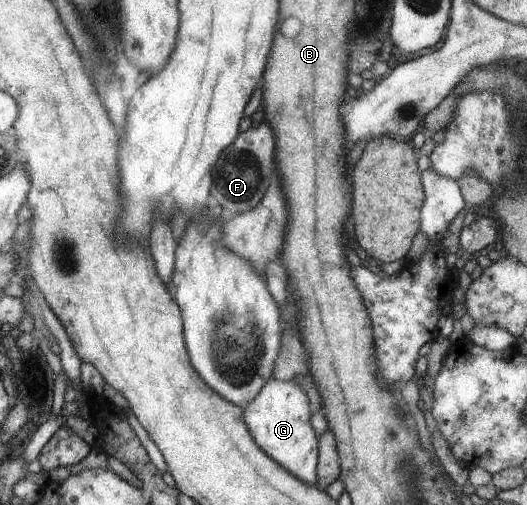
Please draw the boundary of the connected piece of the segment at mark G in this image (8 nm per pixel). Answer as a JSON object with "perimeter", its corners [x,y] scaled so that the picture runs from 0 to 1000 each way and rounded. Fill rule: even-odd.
{"perimeter":[[[512,747],[459,810],[463,840],[490,887],[558,947],[598,960],[602,869],[588,844],[592,804],[567,760],[554,752],[516,752]]]}

